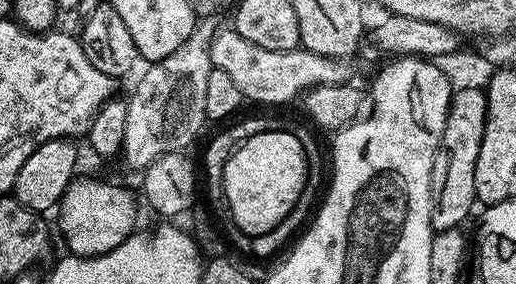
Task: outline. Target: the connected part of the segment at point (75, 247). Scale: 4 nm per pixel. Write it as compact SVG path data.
M76 177L67 186L67 192L57 208L59 227L67 242L67 251L72 255L104 255L121 245L136 230L135 218L139 211L135 199L123 187L106 183L103 179L82 179Z

